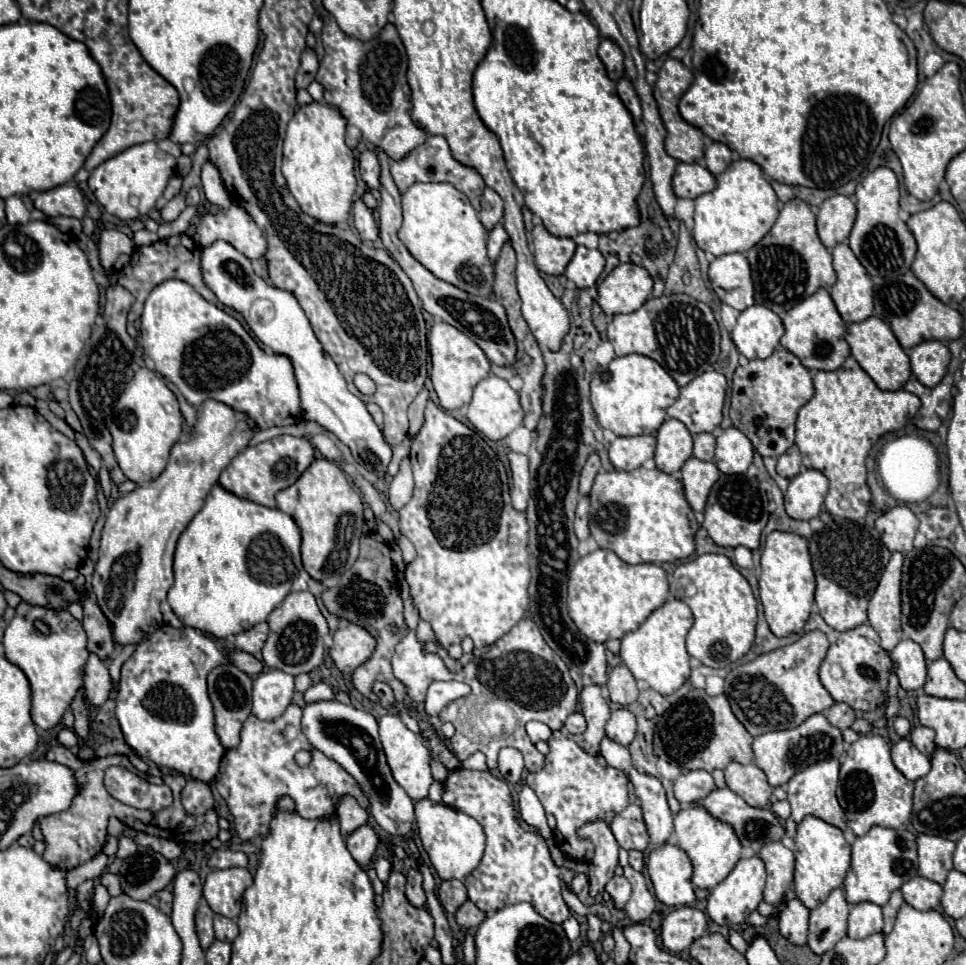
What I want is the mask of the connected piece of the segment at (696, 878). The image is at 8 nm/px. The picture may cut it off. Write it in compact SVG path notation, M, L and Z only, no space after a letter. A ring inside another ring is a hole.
M688 805L684 809L680 809L674 815L674 829L676 829L676 843L680 849L684 849L694 865L694 875L692 875L692 883L700 889L714 889L736 865L736 861L740 859L740 841L734 833L734 829L724 823L724 821L716 821L716 817L712 817L702 805Z

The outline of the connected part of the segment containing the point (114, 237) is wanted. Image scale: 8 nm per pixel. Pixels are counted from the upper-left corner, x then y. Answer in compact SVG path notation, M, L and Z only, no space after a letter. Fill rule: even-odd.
M116 229L102 231L100 243L98 243L102 267L110 269L120 255L130 255L134 251L134 247L136 245L134 245L134 241L128 235L124 235L124 233L116 231Z

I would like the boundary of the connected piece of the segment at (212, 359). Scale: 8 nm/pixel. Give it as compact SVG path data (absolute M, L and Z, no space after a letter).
M168 279L152 289L140 317L138 343L154 361L156 373L172 381L192 405L206 399L222 401L248 413L260 429L292 425L300 419L292 361L260 349L238 319L206 301L184 281Z

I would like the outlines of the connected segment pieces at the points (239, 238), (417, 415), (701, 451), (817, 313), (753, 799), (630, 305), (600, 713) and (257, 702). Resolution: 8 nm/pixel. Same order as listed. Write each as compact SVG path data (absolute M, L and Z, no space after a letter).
M232 205L230 209L222 209L218 213L204 215L198 223L198 233L194 235L194 239L202 247L208 247L218 239L228 241L248 259L260 259L268 249L268 241L260 227L238 205Z
M424 387L424 389L416 395L416 399L410 403L410 407L408 407L408 419L410 419L408 435L410 435L410 437L414 437L414 435L420 431L422 423L424 423L424 407L426 407L426 399L428 399L428 389Z
M712 433L694 435L694 457L704 459L704 461L712 461L714 451L716 451L716 439Z
M826 289L816 291L812 297L804 299L796 307L792 307L784 317L786 333L780 339L780 345L794 353L808 369L812 371L834 371L838 369L844 359L850 355L850 347L844 339L846 323L840 317L830 293Z
M732 761L726 769L726 785L738 793L752 807L766 807L772 795L772 787L766 781L766 775L754 763L742 765Z
M622 263L598 285L598 305L606 315L632 313L644 305L650 291L650 273L634 263Z
M596 683L584 685L580 689L578 701L582 707L582 715L586 717L588 729L580 737L574 737L574 739L590 755L600 755L598 743L604 737L604 727L606 727L608 717L610 717L610 707L602 695L602 687Z
M280 669L262 671L254 681L252 713L262 721L272 721L284 713L292 703L294 677L280 673Z

